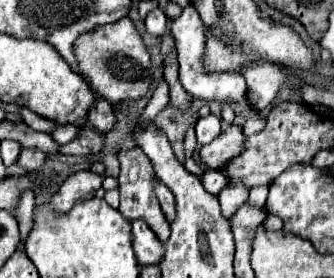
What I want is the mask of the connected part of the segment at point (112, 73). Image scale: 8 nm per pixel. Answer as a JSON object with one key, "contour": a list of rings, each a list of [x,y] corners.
{"contour":[[[128,17],[118,19],[118,23],[96,25],[94,29],[78,35],[78,39],[74,41],[74,57],[80,73],[88,79],[94,95],[110,103],[142,97],[152,81],[148,49]]]}

